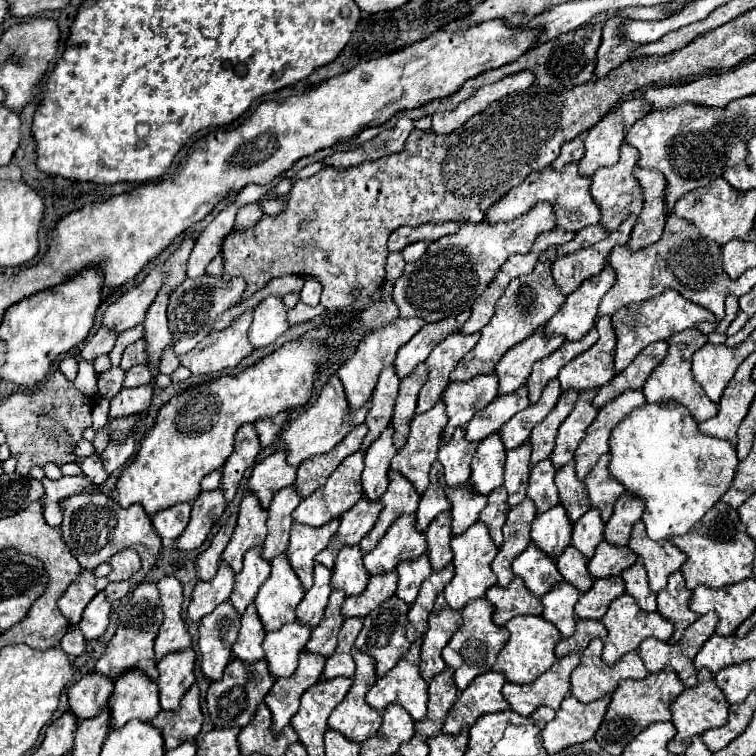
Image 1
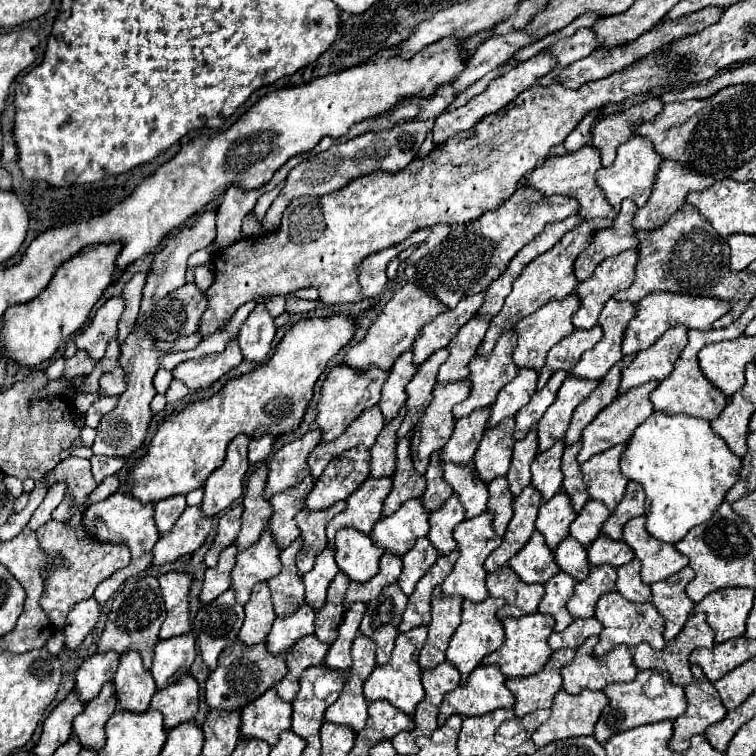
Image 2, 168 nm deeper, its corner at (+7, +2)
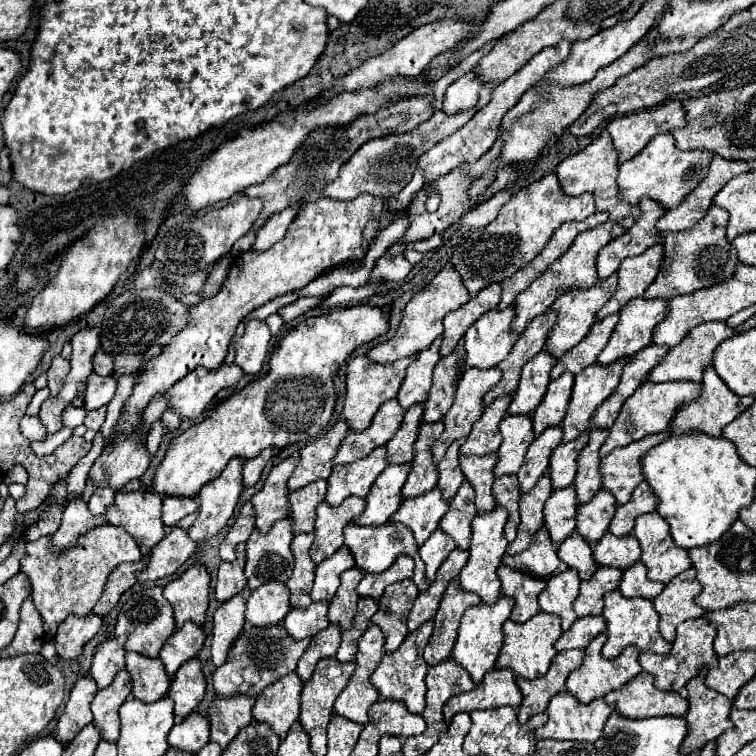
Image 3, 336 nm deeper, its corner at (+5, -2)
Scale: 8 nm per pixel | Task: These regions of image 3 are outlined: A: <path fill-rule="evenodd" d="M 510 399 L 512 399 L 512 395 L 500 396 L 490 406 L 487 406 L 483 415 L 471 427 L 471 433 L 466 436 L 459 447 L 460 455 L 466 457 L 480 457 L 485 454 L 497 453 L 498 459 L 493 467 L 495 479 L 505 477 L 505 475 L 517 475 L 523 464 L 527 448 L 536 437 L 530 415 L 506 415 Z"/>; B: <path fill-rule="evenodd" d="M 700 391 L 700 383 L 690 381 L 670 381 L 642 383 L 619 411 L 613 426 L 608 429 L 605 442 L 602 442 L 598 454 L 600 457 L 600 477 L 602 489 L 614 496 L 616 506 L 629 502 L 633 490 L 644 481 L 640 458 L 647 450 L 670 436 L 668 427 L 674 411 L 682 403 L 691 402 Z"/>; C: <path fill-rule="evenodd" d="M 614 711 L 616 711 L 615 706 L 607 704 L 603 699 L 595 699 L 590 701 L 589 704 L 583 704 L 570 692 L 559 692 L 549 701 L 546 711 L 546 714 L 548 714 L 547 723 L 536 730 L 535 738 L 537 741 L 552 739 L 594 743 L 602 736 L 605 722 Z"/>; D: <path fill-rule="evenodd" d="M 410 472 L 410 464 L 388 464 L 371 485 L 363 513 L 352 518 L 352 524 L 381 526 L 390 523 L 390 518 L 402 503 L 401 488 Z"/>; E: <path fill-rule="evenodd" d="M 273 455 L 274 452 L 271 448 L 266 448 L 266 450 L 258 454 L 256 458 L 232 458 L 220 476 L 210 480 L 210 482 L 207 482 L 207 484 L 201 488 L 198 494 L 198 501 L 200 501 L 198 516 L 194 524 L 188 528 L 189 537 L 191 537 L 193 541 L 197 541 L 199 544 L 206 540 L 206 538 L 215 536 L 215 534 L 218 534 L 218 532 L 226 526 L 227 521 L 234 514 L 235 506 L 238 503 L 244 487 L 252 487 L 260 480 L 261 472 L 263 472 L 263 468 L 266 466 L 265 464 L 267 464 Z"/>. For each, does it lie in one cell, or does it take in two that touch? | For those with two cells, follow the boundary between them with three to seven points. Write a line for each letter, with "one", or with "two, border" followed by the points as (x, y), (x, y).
A: two, border (505, 414), (497, 426), (497, 432), (500, 435), (501, 441), (497, 446), (496, 452)
B: two, border (667, 431), (649, 434), (625, 445), (615, 447), (600, 458)
C: one
D: one
E: two, border (245, 459), (242, 463), (242, 482), (244, 486)

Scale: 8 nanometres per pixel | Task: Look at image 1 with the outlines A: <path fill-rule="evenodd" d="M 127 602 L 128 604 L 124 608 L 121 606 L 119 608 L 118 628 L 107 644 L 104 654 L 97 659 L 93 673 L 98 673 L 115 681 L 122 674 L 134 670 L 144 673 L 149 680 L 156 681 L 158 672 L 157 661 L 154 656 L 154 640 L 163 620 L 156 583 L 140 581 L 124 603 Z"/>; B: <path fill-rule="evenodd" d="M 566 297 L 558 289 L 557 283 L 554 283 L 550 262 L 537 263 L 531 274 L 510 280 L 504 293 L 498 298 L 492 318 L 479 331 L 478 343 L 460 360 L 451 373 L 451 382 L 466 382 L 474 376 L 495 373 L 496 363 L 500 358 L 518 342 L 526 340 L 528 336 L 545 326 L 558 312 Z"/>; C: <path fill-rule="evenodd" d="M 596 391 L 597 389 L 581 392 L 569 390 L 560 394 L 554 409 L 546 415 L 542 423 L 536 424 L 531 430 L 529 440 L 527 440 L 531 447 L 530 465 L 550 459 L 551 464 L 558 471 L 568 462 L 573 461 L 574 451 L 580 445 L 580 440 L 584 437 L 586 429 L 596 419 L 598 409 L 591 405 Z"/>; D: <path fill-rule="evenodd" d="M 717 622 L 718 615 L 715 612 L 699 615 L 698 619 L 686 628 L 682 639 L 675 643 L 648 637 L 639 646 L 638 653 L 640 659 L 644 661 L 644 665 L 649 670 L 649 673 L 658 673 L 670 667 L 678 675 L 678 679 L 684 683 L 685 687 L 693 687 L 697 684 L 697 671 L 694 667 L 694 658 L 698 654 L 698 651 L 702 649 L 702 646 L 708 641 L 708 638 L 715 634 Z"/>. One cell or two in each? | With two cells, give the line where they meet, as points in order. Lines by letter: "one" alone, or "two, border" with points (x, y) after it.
A: one
B: one
C: two, border (579, 392), (569, 414), (557, 427), (549, 458)
D: one

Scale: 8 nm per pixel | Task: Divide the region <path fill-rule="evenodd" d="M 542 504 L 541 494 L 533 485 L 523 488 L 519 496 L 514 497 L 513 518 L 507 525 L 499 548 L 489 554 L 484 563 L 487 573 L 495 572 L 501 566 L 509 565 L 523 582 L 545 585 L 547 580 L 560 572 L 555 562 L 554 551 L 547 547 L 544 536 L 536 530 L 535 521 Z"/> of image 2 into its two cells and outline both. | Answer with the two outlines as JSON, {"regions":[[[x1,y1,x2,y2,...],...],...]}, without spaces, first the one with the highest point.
{"regions":[[[533,485,523,488,519,496,514,497,513,518,507,525,501,546,491,552,485,560,484,568,487,573,507,565,509,559,531,539,541,504,541,494]],[[536,529,531,539,507,562,523,582,545,585,560,572,554,551,547,547,544,536]]]}

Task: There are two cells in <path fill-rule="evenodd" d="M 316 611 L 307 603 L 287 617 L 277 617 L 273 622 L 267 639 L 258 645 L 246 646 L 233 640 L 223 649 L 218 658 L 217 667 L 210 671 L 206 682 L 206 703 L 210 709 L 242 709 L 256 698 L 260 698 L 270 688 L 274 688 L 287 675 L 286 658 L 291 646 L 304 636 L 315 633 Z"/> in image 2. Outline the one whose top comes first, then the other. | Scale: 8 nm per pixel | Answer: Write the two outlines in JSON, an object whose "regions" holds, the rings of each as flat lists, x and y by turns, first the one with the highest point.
{"regions":[[[307,603,287,617,277,617,267,639,267,649,272,654,291,649,300,638,315,633,316,611]],[[233,640,223,649,218,658,217,667,210,671,206,682,206,703,210,709,233,710,242,709,256,698,260,698,270,688,274,688,287,675,286,658,289,649,282,653,272,654,267,649,267,641,258,645,246,646,243,642]]]}

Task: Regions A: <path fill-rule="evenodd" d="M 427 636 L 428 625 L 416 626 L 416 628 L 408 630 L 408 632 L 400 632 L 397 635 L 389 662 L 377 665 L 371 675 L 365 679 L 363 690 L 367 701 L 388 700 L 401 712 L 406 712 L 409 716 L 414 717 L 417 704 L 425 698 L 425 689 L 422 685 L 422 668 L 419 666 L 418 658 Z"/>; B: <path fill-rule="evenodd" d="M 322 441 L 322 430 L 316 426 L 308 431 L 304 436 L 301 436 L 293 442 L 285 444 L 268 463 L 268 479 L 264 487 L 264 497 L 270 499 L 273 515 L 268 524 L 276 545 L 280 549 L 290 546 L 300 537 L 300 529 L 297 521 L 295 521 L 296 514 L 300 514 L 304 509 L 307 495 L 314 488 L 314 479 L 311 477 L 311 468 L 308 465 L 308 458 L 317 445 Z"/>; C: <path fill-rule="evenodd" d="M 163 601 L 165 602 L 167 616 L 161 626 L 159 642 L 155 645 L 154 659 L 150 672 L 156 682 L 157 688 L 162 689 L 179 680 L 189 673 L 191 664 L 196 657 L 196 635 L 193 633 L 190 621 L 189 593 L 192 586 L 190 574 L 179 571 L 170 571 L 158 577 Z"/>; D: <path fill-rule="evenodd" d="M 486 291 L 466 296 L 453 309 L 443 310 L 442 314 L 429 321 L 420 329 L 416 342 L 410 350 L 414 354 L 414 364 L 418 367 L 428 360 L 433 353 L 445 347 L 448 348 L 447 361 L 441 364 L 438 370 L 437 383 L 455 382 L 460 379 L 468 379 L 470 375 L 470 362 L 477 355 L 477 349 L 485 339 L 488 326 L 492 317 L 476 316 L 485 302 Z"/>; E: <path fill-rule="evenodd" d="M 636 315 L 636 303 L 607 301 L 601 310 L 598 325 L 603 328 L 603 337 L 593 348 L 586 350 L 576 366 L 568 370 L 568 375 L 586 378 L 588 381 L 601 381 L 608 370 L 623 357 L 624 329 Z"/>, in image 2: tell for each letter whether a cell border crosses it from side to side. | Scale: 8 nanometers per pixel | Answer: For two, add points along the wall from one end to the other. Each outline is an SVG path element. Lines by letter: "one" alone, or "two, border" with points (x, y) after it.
A: one
B: two, border (310, 475), (307, 475), (290, 488), (276, 493), (270, 499)
C: two, border (192, 631), (189, 630), (186, 633), (160, 640)
D: two, border (475, 316), (471, 317), (456, 332), (446, 346)
E: one

